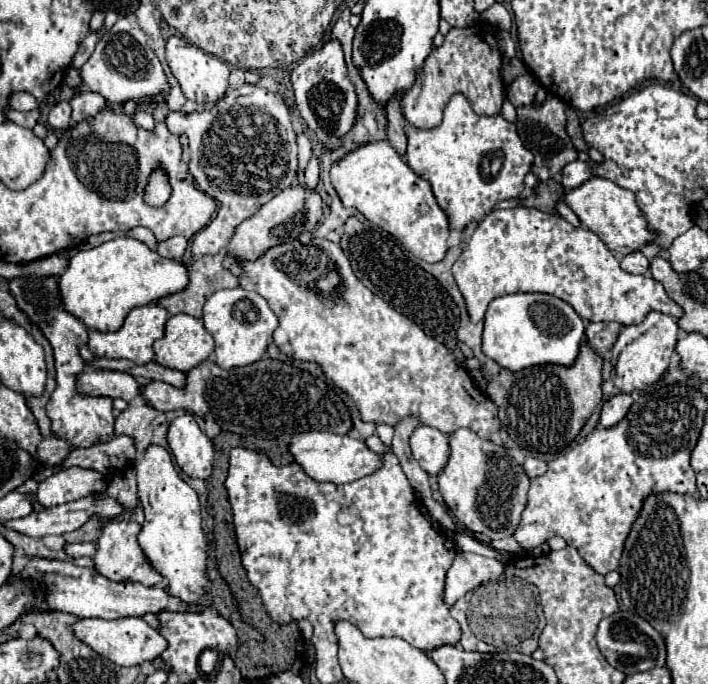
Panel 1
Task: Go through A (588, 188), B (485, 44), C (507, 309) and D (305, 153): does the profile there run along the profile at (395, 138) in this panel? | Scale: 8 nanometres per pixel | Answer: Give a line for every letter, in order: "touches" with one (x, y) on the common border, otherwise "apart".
A: apart
B: touches (402, 112)
C: apart
D: apart

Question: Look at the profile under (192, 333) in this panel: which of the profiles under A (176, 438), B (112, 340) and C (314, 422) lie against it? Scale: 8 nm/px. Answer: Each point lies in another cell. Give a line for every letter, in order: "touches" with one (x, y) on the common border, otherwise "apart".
A: apart
B: touches (159, 338)
C: touches (196, 366)

